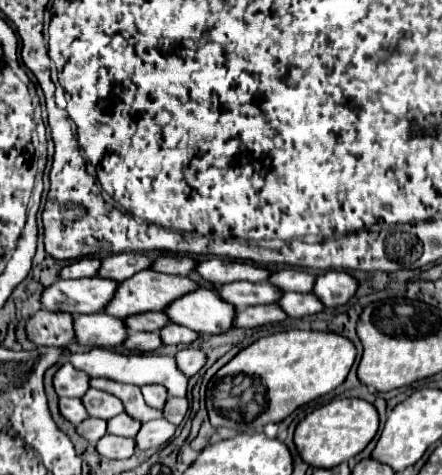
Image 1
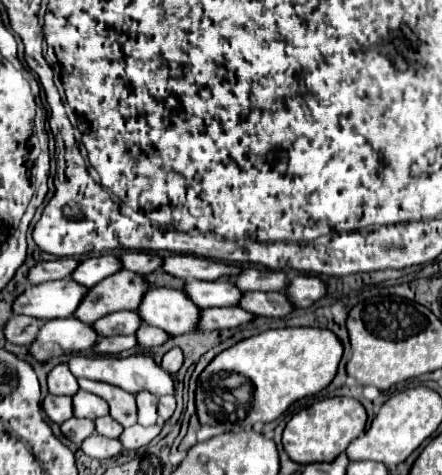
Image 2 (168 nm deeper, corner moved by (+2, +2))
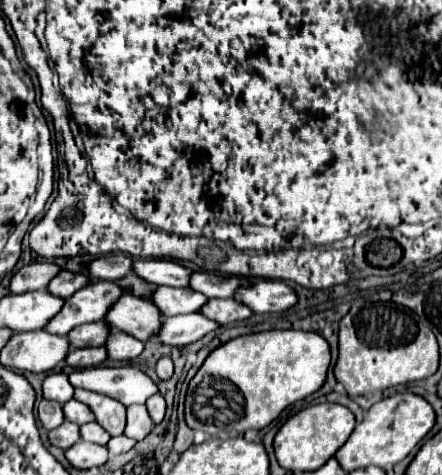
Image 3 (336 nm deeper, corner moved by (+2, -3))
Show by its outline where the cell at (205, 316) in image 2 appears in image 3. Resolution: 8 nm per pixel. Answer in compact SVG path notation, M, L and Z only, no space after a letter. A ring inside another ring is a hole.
M202 313L176 315L176 317L164 317L162 329L156 335L156 339L174 347L182 347L202 339L204 335L216 329L218 329L218 323L210 321L208 317L202 317Z

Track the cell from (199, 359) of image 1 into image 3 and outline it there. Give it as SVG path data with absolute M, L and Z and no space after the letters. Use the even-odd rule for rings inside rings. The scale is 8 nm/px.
M162 357L156 365L156 373L160 379L170 379L172 373L174 373L174 365L172 365L172 359L170 357Z

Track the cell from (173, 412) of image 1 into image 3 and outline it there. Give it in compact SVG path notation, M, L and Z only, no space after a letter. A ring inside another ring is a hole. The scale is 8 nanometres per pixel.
M160 393L152 395L146 401L146 407L148 407L148 413L150 413L150 417L152 417L154 423L160 423L164 419L164 415L166 415L166 401L164 401L164 397Z

